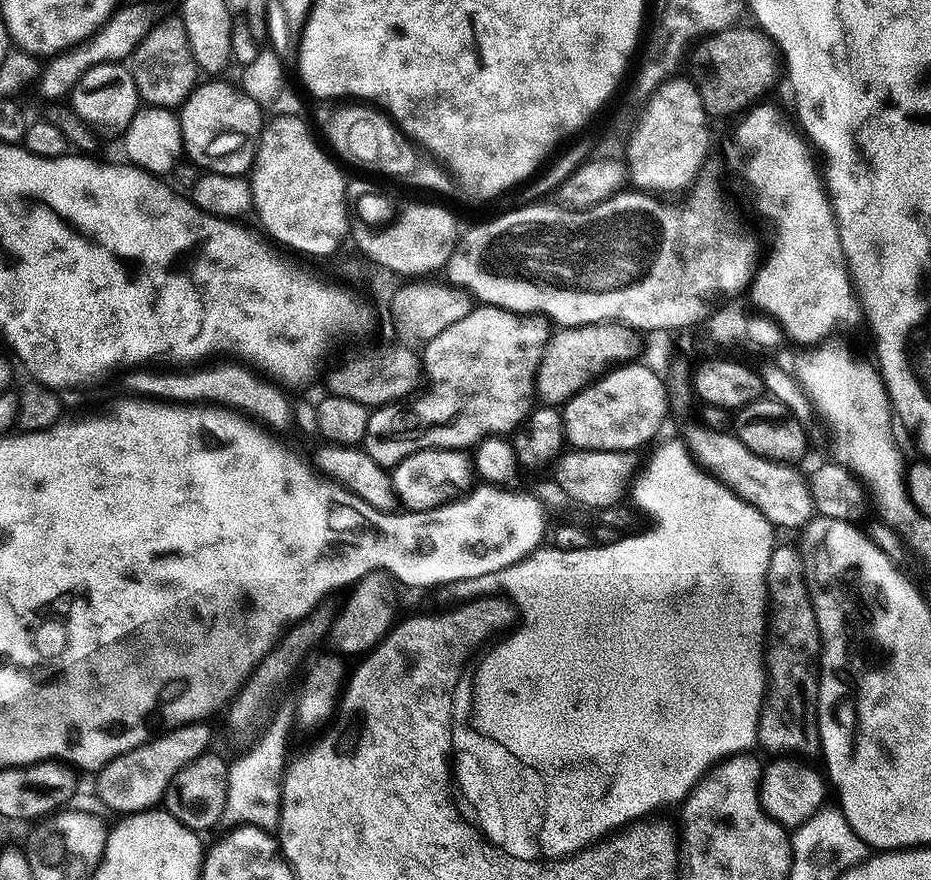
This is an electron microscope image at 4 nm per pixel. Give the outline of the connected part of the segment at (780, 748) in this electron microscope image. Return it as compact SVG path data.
M788 544L773 547L770 566L766 570L768 606L770 615L766 629L764 662L768 687L760 711L758 734L759 747L772 754L795 754L808 758L820 747L820 731L816 721L816 699L820 677L820 631L804 579L804 557L799 547Z

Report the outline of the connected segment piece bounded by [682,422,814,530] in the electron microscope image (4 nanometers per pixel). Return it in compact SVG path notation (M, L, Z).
M703 422L686 425L682 440L687 444L693 460L708 475L722 481L738 498L753 504L777 529L800 530L812 519L814 515L812 495L808 490L805 473L800 473L799 467L762 458L754 454L754 450L746 450L746 446L742 446L742 442L735 434L708 428Z

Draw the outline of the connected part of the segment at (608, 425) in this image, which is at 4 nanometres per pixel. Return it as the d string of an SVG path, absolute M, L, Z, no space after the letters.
M629 362L605 372L581 392L571 396L562 408L564 434L567 443L576 450L631 452L640 450L643 444L651 445L657 439L656 431L663 426L668 412L670 413L670 405L665 378L654 374L654 371L643 362Z

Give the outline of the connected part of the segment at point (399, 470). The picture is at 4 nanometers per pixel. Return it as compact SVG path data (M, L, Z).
M427 448L402 458L402 462L391 469L390 475L397 501L409 512L425 512L465 495L474 484L474 464L467 451Z

